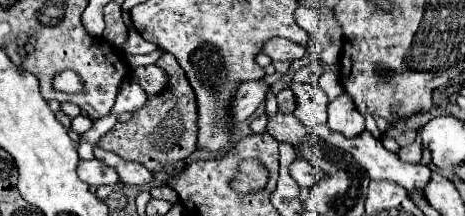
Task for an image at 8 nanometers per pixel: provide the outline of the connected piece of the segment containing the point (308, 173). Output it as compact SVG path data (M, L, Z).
M295 159L295 163L291 165L291 177L299 183L299 187L313 187L317 181L321 181L327 175L319 173L309 161Z

